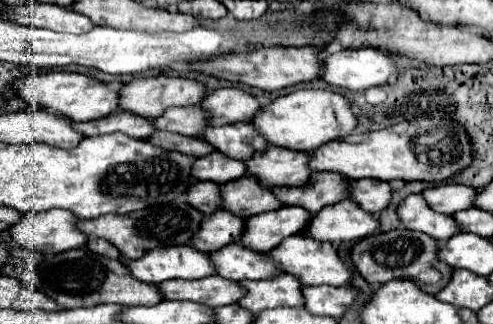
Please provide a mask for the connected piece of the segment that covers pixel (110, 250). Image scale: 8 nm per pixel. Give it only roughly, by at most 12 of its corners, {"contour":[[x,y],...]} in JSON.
{"contour":[[91,237],[87,247],[99,255],[121,259],[121,251],[105,239]]}

